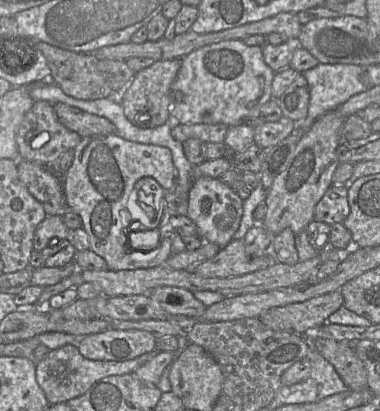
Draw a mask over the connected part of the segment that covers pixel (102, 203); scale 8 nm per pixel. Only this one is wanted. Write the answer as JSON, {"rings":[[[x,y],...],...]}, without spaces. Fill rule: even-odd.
{"rings":[[[112,133],[84,137],[73,151],[72,165],[63,175],[63,191],[69,210],[82,219],[82,228],[89,237],[89,250],[102,257],[111,271],[162,265],[172,255],[170,235],[163,236],[153,249],[132,250],[128,247],[129,233],[135,221],[129,215],[128,201],[137,192],[136,182],[144,177],[155,179],[165,194],[174,193],[179,173],[170,149],[129,141]]]}

